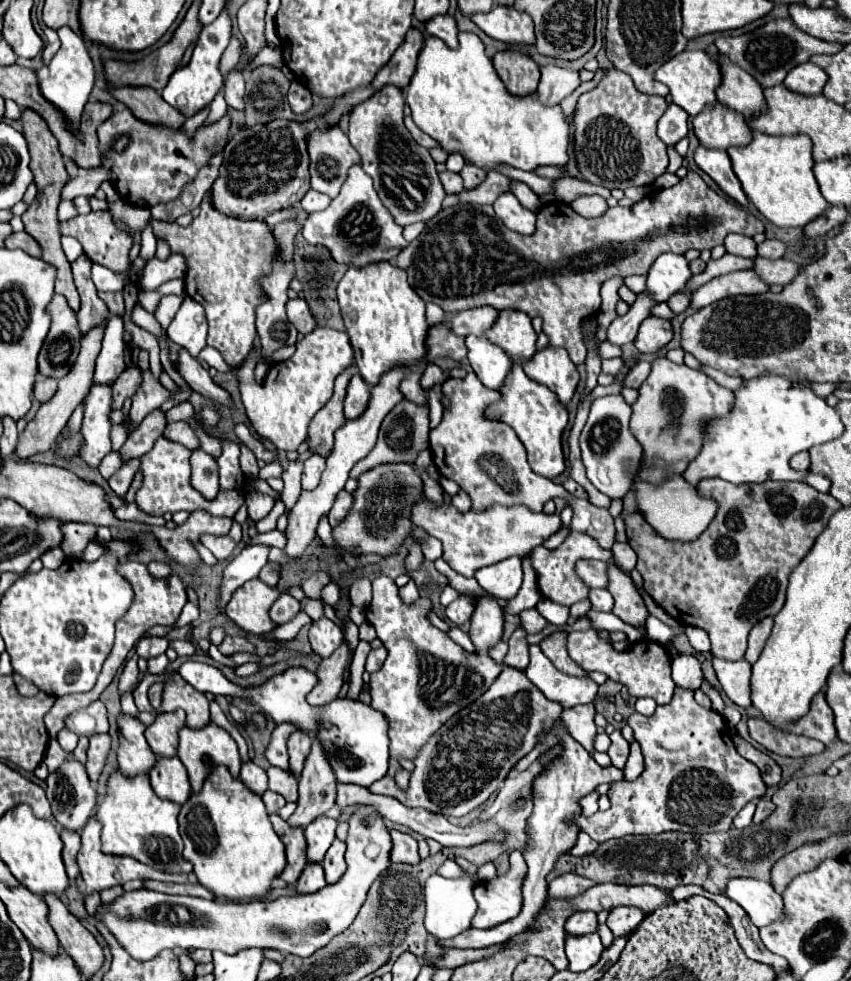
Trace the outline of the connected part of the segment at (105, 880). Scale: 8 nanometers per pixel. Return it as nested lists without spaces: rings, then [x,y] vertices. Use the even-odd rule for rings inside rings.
[[[90,818],[86,828],[82,830],[82,848],[77,855],[77,863],[80,866],[80,874],[84,880],[84,894],[92,894],[92,892],[102,892],[106,888],[112,886],[122,886],[128,880],[160,880],[160,882],[178,882],[178,884],[186,884],[188,876],[186,874],[164,874],[158,872],[142,862],[136,862],[134,858],[120,858],[120,856],[108,856],[100,850],[100,824],[96,818]]]

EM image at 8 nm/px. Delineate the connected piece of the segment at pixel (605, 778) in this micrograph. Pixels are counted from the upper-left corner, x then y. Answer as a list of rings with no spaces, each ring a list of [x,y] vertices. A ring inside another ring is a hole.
[[[558,722],[552,730],[556,730],[562,738],[562,754],[558,758],[554,758],[550,764],[544,766],[544,770],[536,776],[534,780],[534,812],[528,820],[528,840],[526,840],[526,850],[524,850],[524,858],[528,864],[528,876],[524,880],[522,886],[522,894],[524,894],[524,908],[522,912],[504,924],[498,924],[490,930],[480,930],[477,928],[469,928],[456,936],[447,940],[440,940],[438,944],[445,948],[458,949],[480,949],[495,944],[508,942],[512,936],[524,932],[536,918],[536,914],[544,908],[546,900],[548,900],[548,884],[546,884],[546,874],[552,870],[554,862],[558,856],[562,856],[564,850],[572,848],[578,836],[578,828],[570,822],[566,822],[566,818],[570,818],[572,814],[580,814],[580,806],[578,800],[590,792],[594,792],[602,782],[618,782],[622,780],[622,770],[610,766],[610,768],[602,768],[594,762],[594,758],[564,730],[564,726]]]

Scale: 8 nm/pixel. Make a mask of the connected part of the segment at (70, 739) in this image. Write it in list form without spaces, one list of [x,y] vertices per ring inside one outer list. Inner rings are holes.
[[[64,728],[64,730],[60,730],[60,734],[58,734],[58,744],[62,746],[62,750],[72,752],[72,750],[76,748],[76,744],[78,744],[78,736],[76,736],[74,732],[70,732],[68,728]]]

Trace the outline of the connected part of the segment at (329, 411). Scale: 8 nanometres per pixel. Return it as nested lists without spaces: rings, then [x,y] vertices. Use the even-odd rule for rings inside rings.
[[[356,366],[344,370],[338,378],[336,378],[336,386],[334,386],[334,394],[330,398],[330,402],[312,418],[310,422],[310,430],[308,430],[308,450],[326,458],[330,454],[330,450],[334,448],[334,432],[346,424],[344,412],[342,412],[342,402],[346,396],[346,386],[348,380],[352,378],[352,374],[358,372]]]

